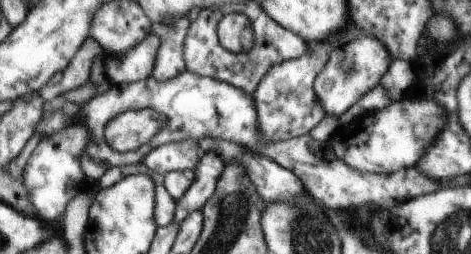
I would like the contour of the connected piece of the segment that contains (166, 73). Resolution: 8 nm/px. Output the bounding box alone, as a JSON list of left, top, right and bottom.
[152,16,190,82]

